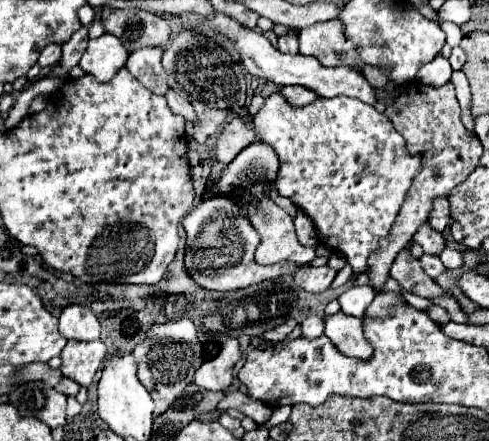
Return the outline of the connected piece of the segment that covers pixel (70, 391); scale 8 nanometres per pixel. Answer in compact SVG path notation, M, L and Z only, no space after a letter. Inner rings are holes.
M63 376L63 378L57 382L55 390L57 390L57 392L61 392L61 394L65 394L65 396L77 396L77 392L79 392L79 384Z

